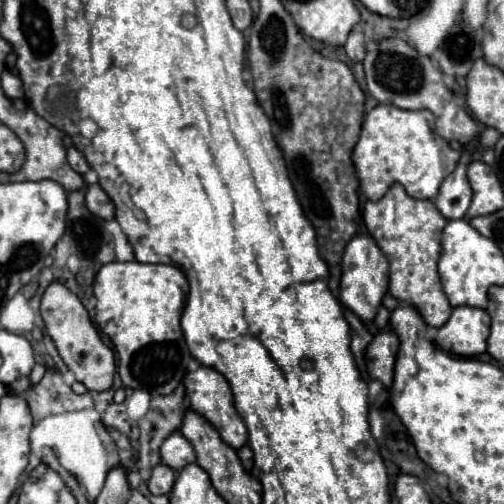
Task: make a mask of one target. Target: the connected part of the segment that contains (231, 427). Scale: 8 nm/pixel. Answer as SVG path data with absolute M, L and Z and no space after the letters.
M200 367L198 371L186 375L184 385L186 385L186 397L190 399L190 407L192 407L196 413L200 413L202 417L206 417L206 419L218 429L218 433L222 435L222 439L224 439L226 445L230 445L232 449L240 449L242 445L248 443L246 425L244 425L244 421L240 419L240 415L238 415L236 409L234 409L232 389L230 389L228 381L226 381L216 369Z

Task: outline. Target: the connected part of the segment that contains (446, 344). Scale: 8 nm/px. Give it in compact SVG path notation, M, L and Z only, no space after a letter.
M454 307L450 319L438 329L436 343L452 355L474 357L486 351L490 317L478 307Z

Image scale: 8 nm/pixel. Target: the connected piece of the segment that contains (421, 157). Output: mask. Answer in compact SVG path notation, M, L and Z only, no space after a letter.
M376 105L362 123L352 159L358 171L360 191L370 201L378 201L396 181L414 199L434 199L440 183L456 169L460 153L430 129L424 113L404 111L394 105Z

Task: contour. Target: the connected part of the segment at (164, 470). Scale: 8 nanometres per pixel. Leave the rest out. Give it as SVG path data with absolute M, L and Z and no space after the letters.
M160 463L160 465L156 465L152 469L152 477L148 481L148 489L150 489L152 495L168 495L172 491L174 479L176 479L176 473L168 465Z

